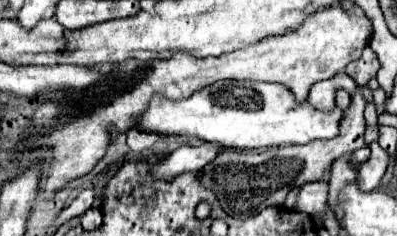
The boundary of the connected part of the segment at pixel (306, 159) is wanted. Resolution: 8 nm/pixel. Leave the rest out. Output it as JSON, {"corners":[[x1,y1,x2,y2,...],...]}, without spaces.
{"corners":[[360,93,352,95,352,103,340,123,340,133,336,139,312,141,306,145,290,145,290,147,272,147,264,153,242,153,234,149,226,149,214,161,210,161,200,173,200,185,210,189,224,209,226,215,246,219,248,215,258,215,266,207,284,207,288,193,294,187,300,187,308,181,322,181,326,169,338,157,352,153,354,149,364,147,364,107,366,101]]}

